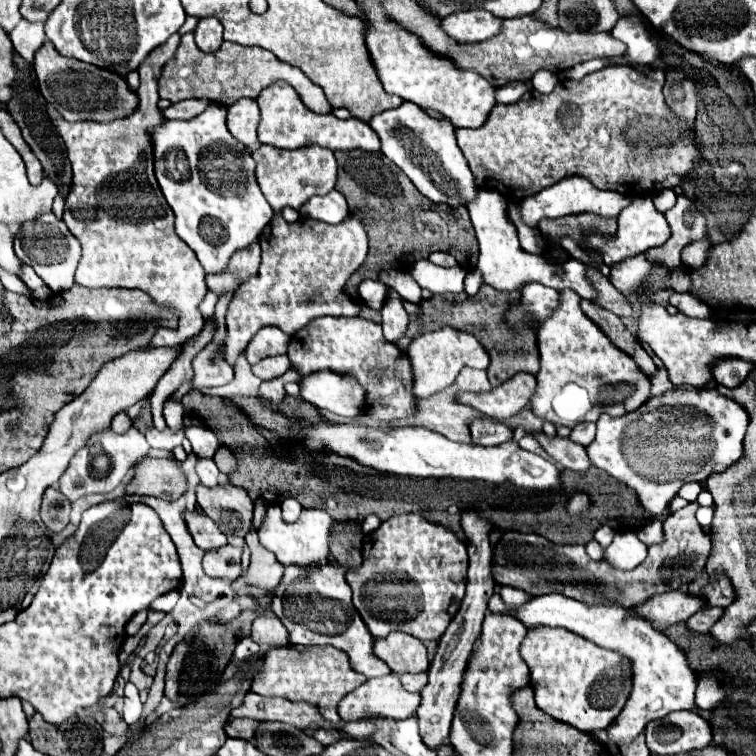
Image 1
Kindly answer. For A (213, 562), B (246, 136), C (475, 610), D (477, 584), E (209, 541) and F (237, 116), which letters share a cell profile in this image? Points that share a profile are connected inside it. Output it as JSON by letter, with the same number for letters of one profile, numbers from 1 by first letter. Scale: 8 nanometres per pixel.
{"A":1,"B":2,"C":3,"D":3,"E":4,"F":2}

